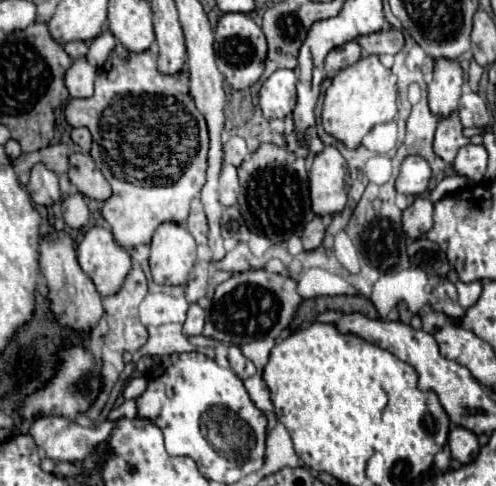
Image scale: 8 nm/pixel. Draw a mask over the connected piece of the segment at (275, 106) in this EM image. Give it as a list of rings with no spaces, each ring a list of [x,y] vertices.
[[[277,70],[263,82],[259,90],[259,106],[267,120],[285,118],[293,112],[297,104],[295,82],[297,76],[293,70]]]

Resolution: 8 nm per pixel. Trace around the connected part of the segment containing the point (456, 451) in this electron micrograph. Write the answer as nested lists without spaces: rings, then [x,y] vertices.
[[[453,428],[449,432],[447,444],[451,448],[451,456],[455,460],[459,460],[461,464],[469,464],[475,460],[475,456],[479,454],[479,442],[477,436],[473,432],[469,432],[467,428]]]

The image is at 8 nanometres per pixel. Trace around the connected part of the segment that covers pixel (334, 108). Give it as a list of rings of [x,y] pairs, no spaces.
[[[363,56],[357,64],[343,68],[331,80],[331,86],[325,92],[323,102],[323,128],[337,140],[341,140],[347,148],[357,148],[363,136],[381,122],[391,122],[397,114],[397,78],[391,70],[387,70],[377,56]]]

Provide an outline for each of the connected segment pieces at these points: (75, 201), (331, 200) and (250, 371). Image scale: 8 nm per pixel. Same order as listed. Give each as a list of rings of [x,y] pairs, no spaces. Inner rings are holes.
[[[71,194],[63,200],[63,220],[69,228],[79,230],[89,222],[89,208],[85,204],[83,194]]]
[[[325,146],[309,170],[311,206],[317,216],[341,212],[347,202],[345,158],[335,146]]]
[[[237,346],[229,348],[229,364],[239,378],[247,378],[255,374],[255,364],[249,358],[245,358]]]

